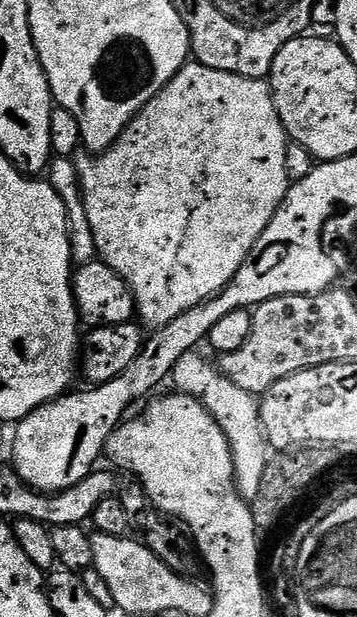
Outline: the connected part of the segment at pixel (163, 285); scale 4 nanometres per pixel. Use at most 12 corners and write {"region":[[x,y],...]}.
{"region":[[189,60],[75,159],[145,327],[242,268],[290,185],[265,79]]}

